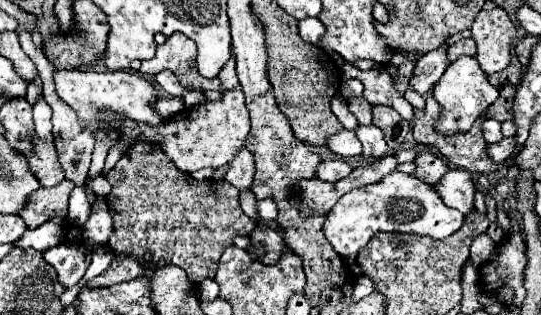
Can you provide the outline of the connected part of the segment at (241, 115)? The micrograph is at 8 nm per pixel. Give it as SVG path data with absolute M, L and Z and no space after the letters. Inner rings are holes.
M231 89L223 93L221 101L207 101L197 109L183 109L175 113L167 123L157 127L149 127L143 123L127 121L121 129L123 139L143 137L149 143L159 143L161 151L185 173L195 173L203 167L223 167L231 159L235 159L235 151L245 147L245 139L249 135L249 111L243 101L241 89Z

